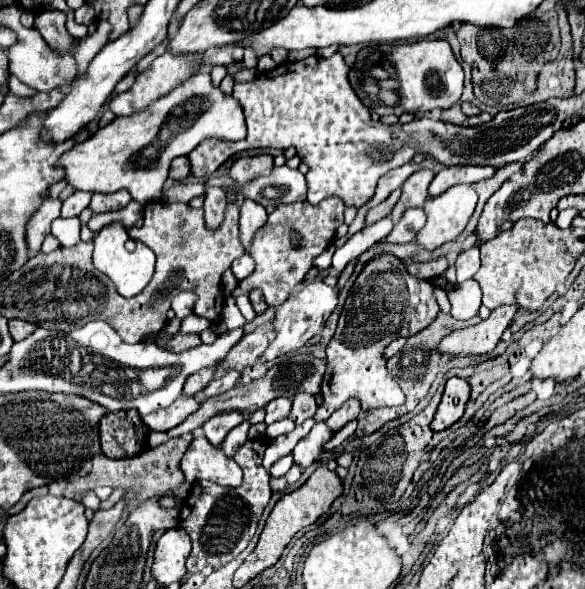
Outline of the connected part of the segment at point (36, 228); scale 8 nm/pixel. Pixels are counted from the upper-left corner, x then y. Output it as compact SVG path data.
M58 198L46 200L34 212L34 216L28 220L28 224L26 224L26 244L28 244L30 256L32 256L32 252L40 252L42 240L50 234L52 220L60 216L60 206L62 206L62 202Z

